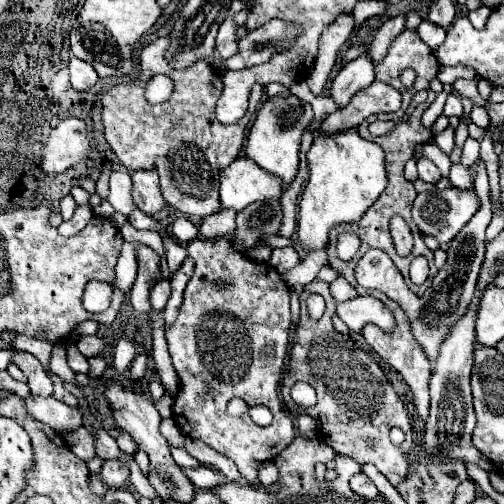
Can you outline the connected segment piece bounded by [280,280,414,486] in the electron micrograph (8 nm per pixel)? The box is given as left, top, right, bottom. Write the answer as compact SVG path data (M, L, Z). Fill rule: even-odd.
M312 280L304 292L300 294L300 320L294 334L294 344L290 350L290 362L288 372L282 378L282 400L286 408L294 414L308 414L318 424L318 438L326 446L330 446L336 454L344 454L354 458L358 464L372 462L388 480L392 486L404 480L408 464L402 458L410 452L410 444L413 444L414 430L410 426L408 414L404 404L400 402L398 394L394 392L392 384L386 380L382 368L370 358L368 352L356 346L356 342L350 336L344 336L334 330L332 326L332 314L336 312L336 302L330 296L330 288L326 282ZM310 294L320 294L326 300L326 312L324 316L314 322L308 318L306 310L306 298ZM304 380L318 392L318 404L314 408L298 408L290 398L290 388L294 382ZM390 428L404 428L406 440L404 448L394 446L388 438ZM368 440L374 442L374 446L368 446Z

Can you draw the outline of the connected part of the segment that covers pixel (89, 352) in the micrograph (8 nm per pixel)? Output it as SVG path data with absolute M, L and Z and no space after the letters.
M80 336L80 340L74 342L74 346L88 358L88 356L96 356L104 352L104 340L98 336Z

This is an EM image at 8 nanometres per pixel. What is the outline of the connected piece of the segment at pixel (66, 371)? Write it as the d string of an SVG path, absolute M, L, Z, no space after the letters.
M56 344L56 348L52 350L52 360L50 360L50 370L60 376L64 382L70 382L70 384L76 384L74 380L74 372L68 368L66 364L66 348Z

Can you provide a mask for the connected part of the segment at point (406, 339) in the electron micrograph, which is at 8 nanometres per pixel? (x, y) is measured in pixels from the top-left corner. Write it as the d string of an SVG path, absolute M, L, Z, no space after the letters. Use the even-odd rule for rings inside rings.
M376 292L374 296L380 298L380 300L384 300L384 304L392 310L392 314L396 316L396 322L398 322L398 330L396 330L394 334L386 334L386 332L382 332L378 326L366 324L364 330L362 330L362 336L366 338L366 342L370 344L370 348L372 348L380 358L384 358L392 368L396 368L396 370L402 374L404 382L410 386L410 390L412 390L412 394L414 394L414 406L416 406L420 418L426 420L426 418L428 418L428 408L430 408L430 394L428 394L428 378L430 378L430 368L432 368L432 366L430 366L430 360L428 360L426 352L420 348L420 344L416 344L416 340L414 340L414 336L412 336L410 320L408 320L408 316L404 314L404 310L402 310L394 300L390 300L388 296L384 296L382 292Z

